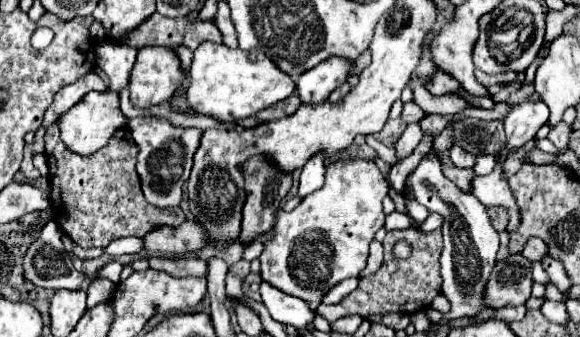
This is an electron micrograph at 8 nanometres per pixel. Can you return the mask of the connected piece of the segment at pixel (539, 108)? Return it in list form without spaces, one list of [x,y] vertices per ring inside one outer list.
[[[525,101],[509,111],[505,117],[505,135],[509,149],[519,149],[531,141],[541,125],[549,119],[549,109],[543,101]]]

